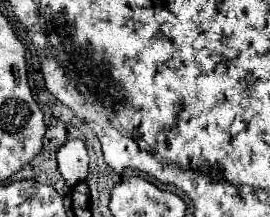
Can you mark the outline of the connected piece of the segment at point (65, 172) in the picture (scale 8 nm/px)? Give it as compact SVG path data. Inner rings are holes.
M69 139L59 151L57 151L57 165L59 173L67 181L69 187L83 181L87 177L87 149L85 143L79 139Z

